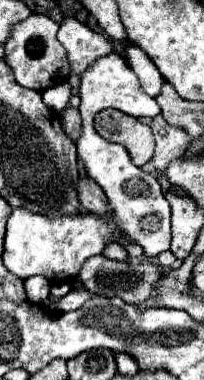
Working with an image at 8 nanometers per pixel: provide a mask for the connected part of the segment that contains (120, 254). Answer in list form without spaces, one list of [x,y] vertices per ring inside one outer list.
[[[109,244],[105,248],[105,258],[111,258],[111,260],[119,260],[119,262],[129,262],[129,256],[127,256],[127,250],[121,246],[121,244]]]

